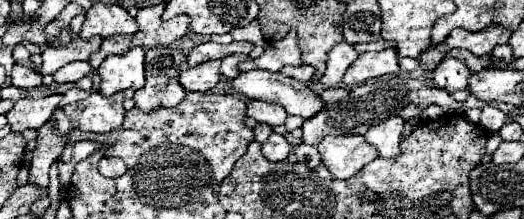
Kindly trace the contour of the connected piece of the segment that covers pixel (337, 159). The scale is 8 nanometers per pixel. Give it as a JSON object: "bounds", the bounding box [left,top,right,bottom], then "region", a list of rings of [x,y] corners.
{"bounds":[319,135,379,179],"region":[[[327,135],[319,143],[319,153],[335,179],[349,179],[369,161],[379,157],[363,135]]]}

